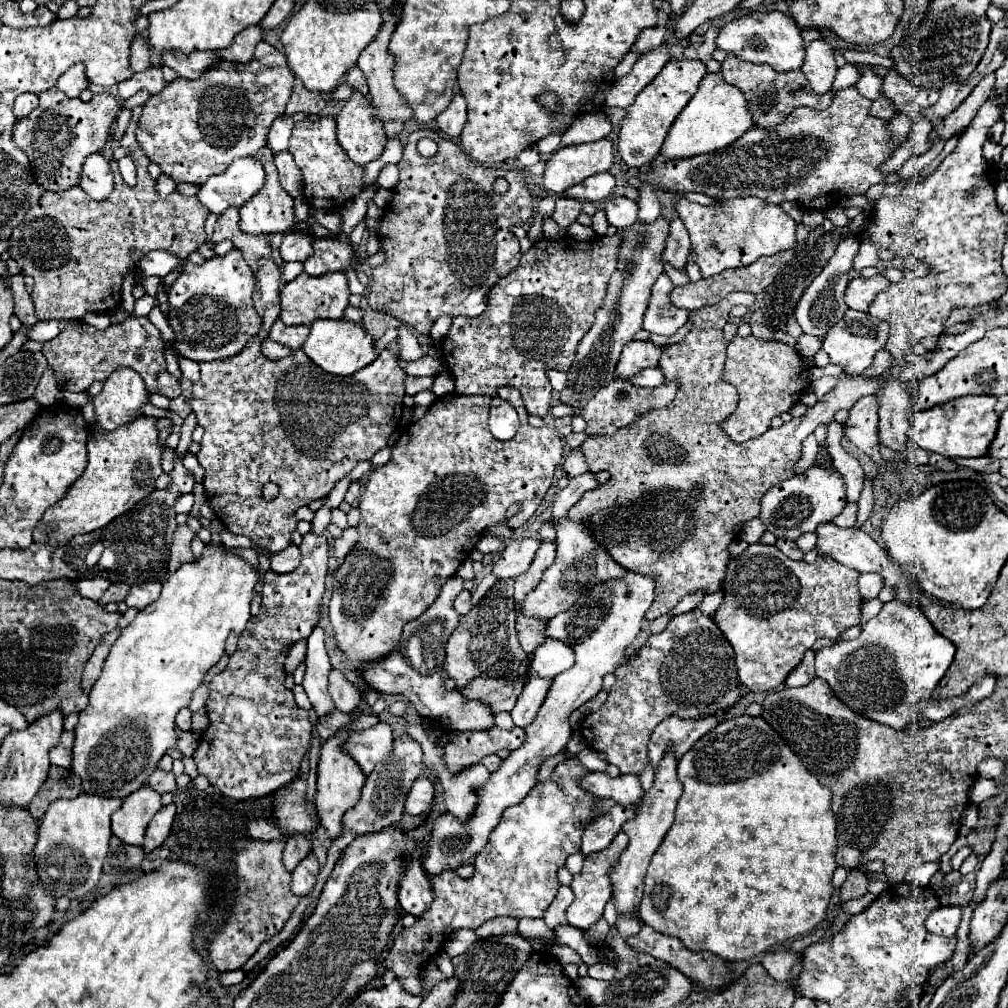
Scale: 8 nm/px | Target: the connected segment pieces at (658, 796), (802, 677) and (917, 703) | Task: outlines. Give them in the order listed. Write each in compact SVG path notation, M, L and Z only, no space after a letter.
M668 751L664 755L664 759L660 761L658 765L658 771L654 775L654 785L648 793L644 793L642 801L640 801L640 811L638 811L638 817L628 821L622 829L628 833L628 847L626 851L620 855L620 861L618 865L614 867L612 875L610 875L610 885L612 885L612 899L614 899L614 905L616 905L616 911L618 915L626 915L626 917L638 917L638 905L640 905L640 899L642 899L642 885L644 885L644 875L646 875L646 869L650 865L650 859L652 859L652 853L660 847L664 835L668 833L670 825L674 823L674 809L676 809L676 803L682 795L682 785L676 777L676 759L672 757L672 753Z
M808 649L800 661L798 667L794 667L794 673L786 677L788 687L802 687L810 683L814 677L814 649Z
M892 599L884 603L874 619L862 625L858 639L838 641L816 651L816 677L824 679L834 695L854 713L892 729L906 729L912 721L940 721L962 705L982 701L994 691L994 675L984 675L960 697L934 699L934 689L952 663L954 651L956 647L930 625L918 607Z

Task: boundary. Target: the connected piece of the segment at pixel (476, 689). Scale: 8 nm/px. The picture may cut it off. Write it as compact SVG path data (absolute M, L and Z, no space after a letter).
M478 677L478 681L470 681L470 685L462 689L462 695L470 699L482 699L492 707L492 713L500 713L512 711L520 691L522 691L520 685L506 685L506 681Z

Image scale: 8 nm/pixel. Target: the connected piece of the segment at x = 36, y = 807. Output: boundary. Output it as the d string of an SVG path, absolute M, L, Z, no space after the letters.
M52 765L46 783L28 805L28 811L36 821L40 821L50 803L54 803L56 799L74 799L78 795L80 795L80 781L76 781L76 775L70 769Z

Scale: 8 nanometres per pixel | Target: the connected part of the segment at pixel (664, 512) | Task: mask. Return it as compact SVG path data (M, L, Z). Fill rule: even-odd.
M724 297L716 305L704 305L702 309L692 311L692 331L680 343L670 345L668 353L662 353L660 369L664 379L668 383L678 383L678 393L670 405L642 413L642 417L636 417L632 425L620 427L610 437L588 437L580 447L590 471L608 471L610 479L598 489L586 491L582 499L568 509L568 519L584 521L590 535L612 555L618 565L626 569L638 569L640 573L652 575L658 581L658 593L654 605L646 613L646 619L656 619L664 613L670 613L682 601L682 597L696 591L704 591L706 595L720 591L726 565L730 561L732 541L740 533L742 525L760 513L760 499L766 489L778 485L778 481L794 477L794 467L802 459L802 441L820 423L832 421L840 405L850 409L854 401L864 395L874 395L882 385L880 377L862 377L854 381L840 375L838 385L814 407L810 407L806 415L792 419L778 429L770 427L762 437L744 443L730 441L720 425L736 409L738 393L728 381L722 379L726 361L726 339L722 335L722 327L726 325L728 313L734 305L742 303L732 303L728 297Z

